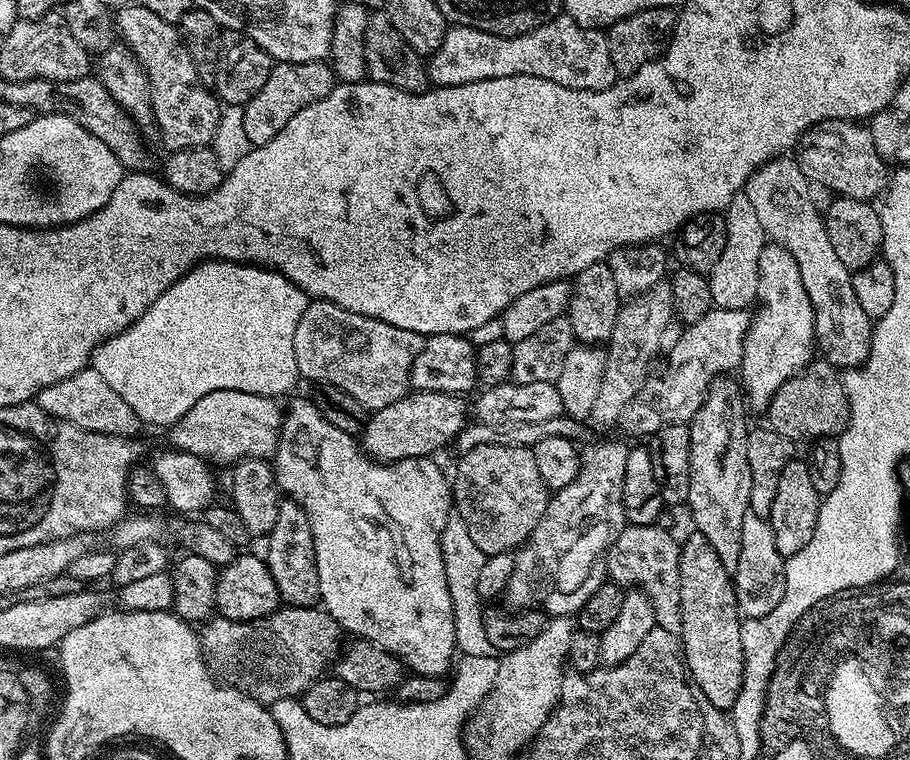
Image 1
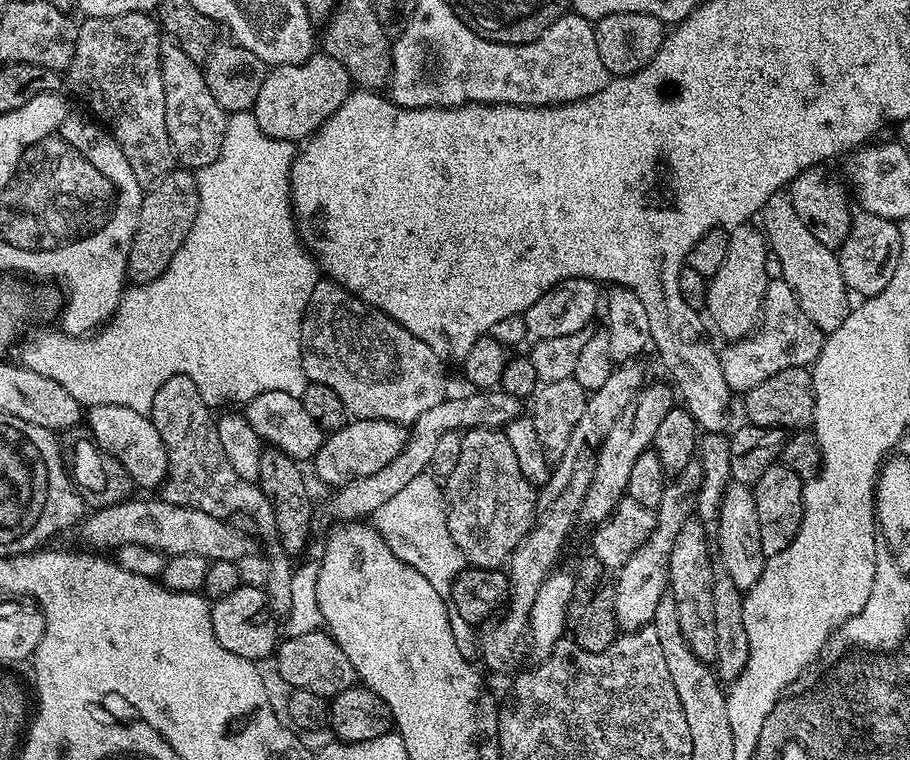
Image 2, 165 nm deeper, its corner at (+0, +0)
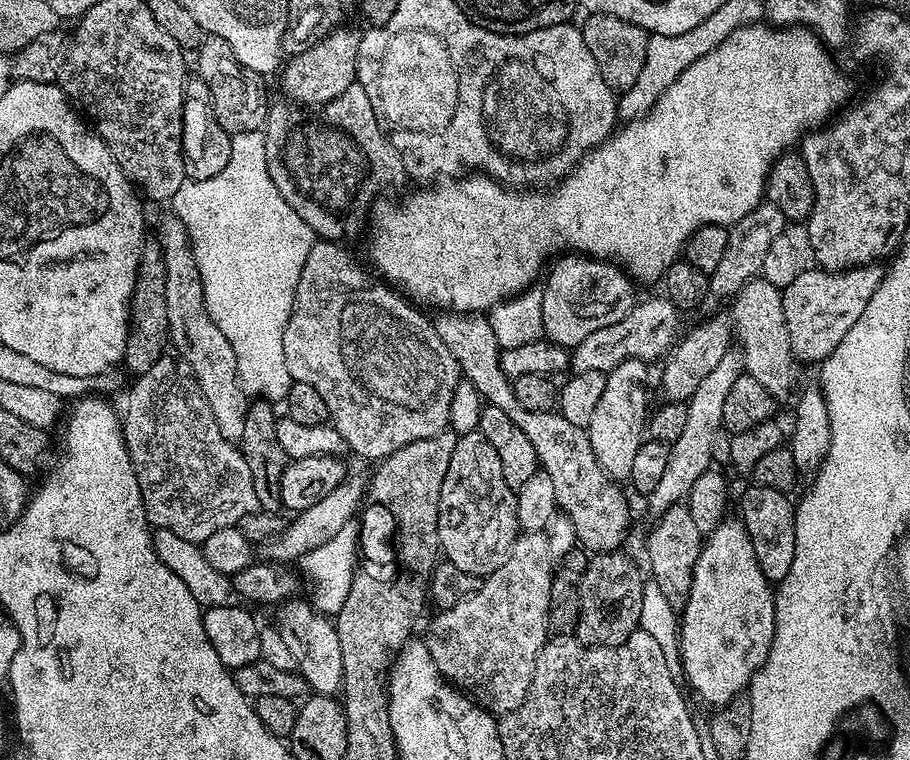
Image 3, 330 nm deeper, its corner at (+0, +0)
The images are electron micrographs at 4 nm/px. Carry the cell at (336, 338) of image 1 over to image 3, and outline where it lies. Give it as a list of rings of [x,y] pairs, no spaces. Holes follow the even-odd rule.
[[[317,239],[310,254],[306,254],[306,266],[302,266],[302,274],[298,278],[294,306],[290,318],[286,322],[286,330],[282,338],[282,350],[286,350],[286,370],[290,370],[293,381],[306,382],[310,386],[314,386],[314,390],[318,390],[318,394],[322,394],[322,399],[326,401],[328,419],[332,427],[338,430],[338,434],[342,434],[347,451],[349,453],[357,452],[364,460],[379,462],[390,454],[394,454],[394,450],[402,450],[402,446],[406,446],[410,442],[430,438],[449,427],[450,398],[454,396],[454,390],[457,384],[461,383],[462,377],[459,364],[450,354],[450,350],[446,350],[446,342],[442,342],[442,338],[438,338],[438,330],[434,330],[432,320],[429,317],[424,317],[420,313],[423,311],[409,303],[399,291],[393,290],[387,283],[377,279],[375,275],[367,276],[356,265],[355,258],[344,247],[343,243],[335,240]]]

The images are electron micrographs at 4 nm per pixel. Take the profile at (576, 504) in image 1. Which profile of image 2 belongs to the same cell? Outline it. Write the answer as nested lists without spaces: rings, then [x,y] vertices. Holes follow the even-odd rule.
[[[645,383],[640,393],[630,402],[630,406],[622,410],[622,415],[619,416],[618,422],[614,422],[610,434],[606,434],[606,438],[600,443],[592,464],[590,490],[584,499],[586,516],[588,512],[593,525],[607,520],[616,505],[625,499],[630,482],[630,470],[634,467],[634,461],[638,458],[638,454],[651,449],[652,439],[658,431],[662,418],[666,418],[666,414],[670,414],[670,410],[674,407],[674,392],[671,387],[669,388],[664,384]]]

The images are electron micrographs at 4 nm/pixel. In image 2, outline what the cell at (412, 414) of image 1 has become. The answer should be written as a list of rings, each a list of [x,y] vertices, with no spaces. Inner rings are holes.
[[[353,419],[343,424],[336,432],[329,432],[324,437],[324,445],[314,458],[316,476],[324,484],[329,484],[332,490],[339,490],[345,484],[354,482],[354,478],[366,478],[370,474],[378,474],[382,466],[394,462],[404,449],[408,440],[409,429],[403,424],[386,422],[385,420]]]

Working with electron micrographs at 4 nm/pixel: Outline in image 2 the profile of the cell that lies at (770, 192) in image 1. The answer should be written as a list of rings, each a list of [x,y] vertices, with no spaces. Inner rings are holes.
[[[777,194],[765,202],[762,209],[762,231],[768,241],[771,255],[780,263],[779,275],[794,290],[798,298],[798,306],[806,310],[810,322],[827,334],[838,330],[842,322],[846,322],[850,311],[850,293],[844,284],[840,269],[839,255],[833,249],[822,246],[810,230],[798,218],[791,199],[787,195]]]

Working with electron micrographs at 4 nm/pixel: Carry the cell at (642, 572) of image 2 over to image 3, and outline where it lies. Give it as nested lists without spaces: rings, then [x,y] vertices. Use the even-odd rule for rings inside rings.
[[[730,350],[722,354],[722,362],[718,362],[718,366],[714,366],[714,370],[706,374],[706,379],[698,386],[698,390],[694,390],[692,397],[686,401],[688,409],[682,434],[678,434],[678,438],[670,445],[670,459],[666,471],[658,481],[658,486],[654,486],[654,490],[646,496],[653,517],[659,518],[666,510],[687,501],[694,482],[698,482],[699,476],[706,474],[706,470],[713,467],[710,446],[714,434],[722,428],[724,418],[722,406],[726,406],[726,394],[730,394],[730,386],[734,386],[734,382],[738,382],[738,378],[743,375],[745,375],[743,352]]]

